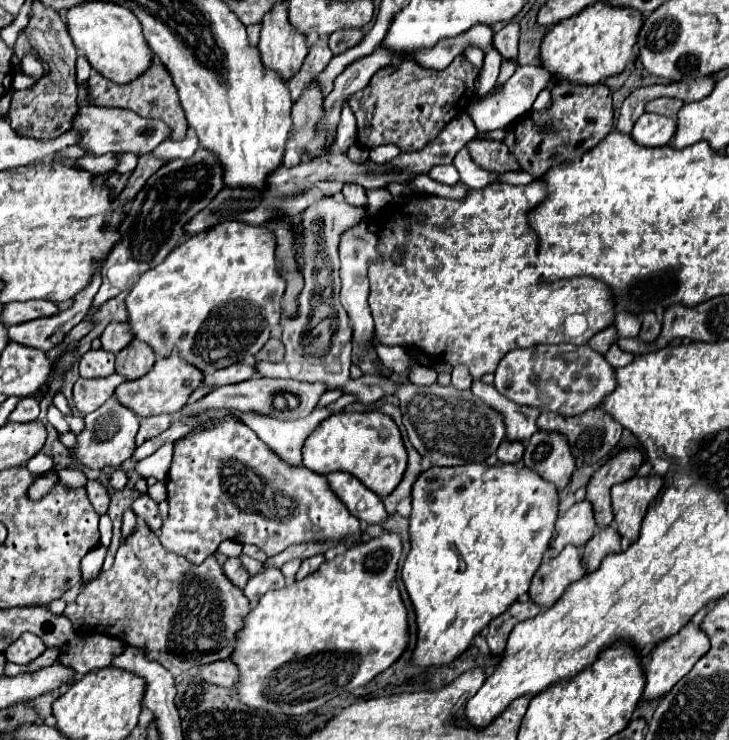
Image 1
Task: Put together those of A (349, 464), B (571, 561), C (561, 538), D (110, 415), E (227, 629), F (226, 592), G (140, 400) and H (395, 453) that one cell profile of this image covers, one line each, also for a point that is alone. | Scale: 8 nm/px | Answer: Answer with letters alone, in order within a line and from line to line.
A H
B
C
D
E F
G

